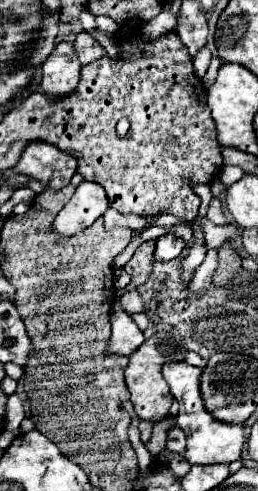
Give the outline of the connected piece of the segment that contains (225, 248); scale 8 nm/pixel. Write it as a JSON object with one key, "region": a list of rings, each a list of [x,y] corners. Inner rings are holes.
{"region":[[[224,243],[222,247],[218,247],[218,267],[214,271],[212,285],[214,287],[228,285],[232,277],[240,271],[240,265],[242,265],[242,257],[230,247],[230,243]]]}

